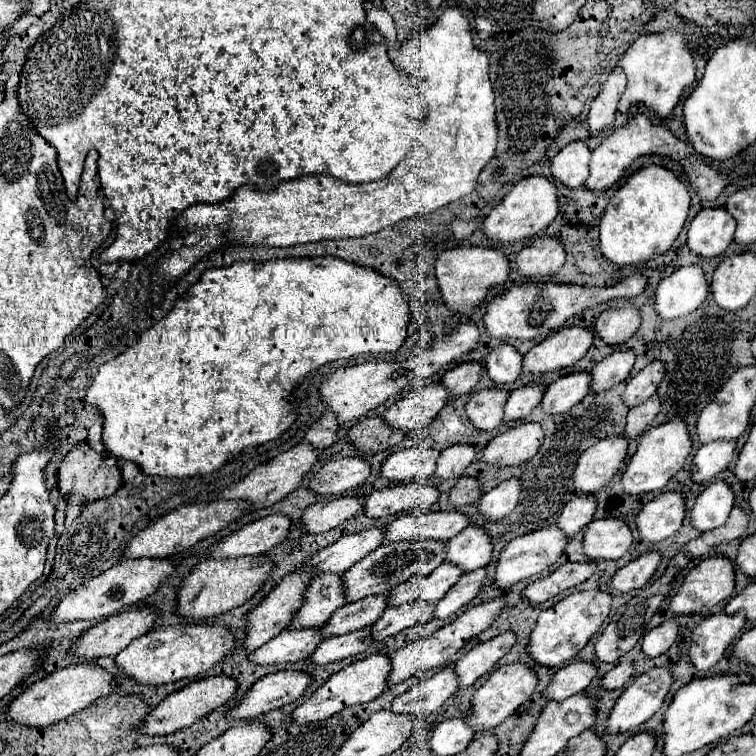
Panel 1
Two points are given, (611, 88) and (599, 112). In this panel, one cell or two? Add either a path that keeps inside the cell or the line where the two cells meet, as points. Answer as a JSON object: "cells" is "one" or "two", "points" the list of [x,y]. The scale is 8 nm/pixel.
{"cells":"one","points":[[602,112]]}

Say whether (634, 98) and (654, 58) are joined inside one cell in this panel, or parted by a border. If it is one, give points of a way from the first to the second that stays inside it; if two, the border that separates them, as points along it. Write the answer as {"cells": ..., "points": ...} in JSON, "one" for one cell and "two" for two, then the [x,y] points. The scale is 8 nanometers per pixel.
{"cells":"one","points":[[640,78]]}

